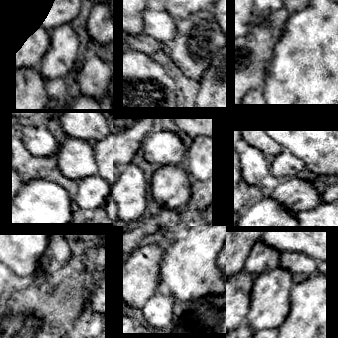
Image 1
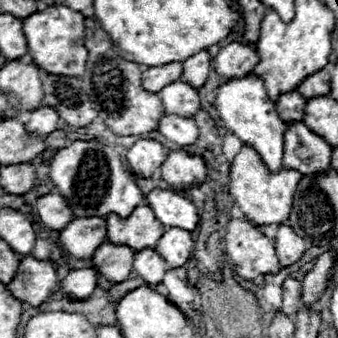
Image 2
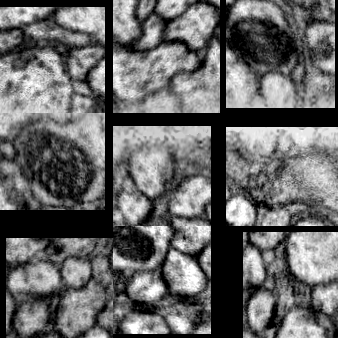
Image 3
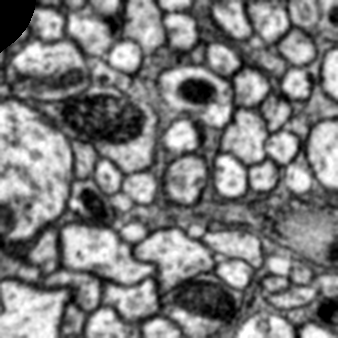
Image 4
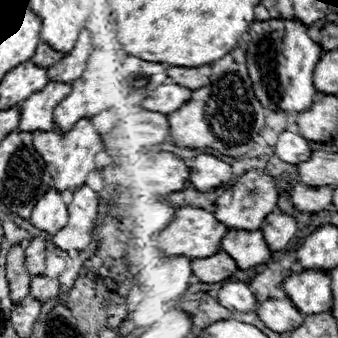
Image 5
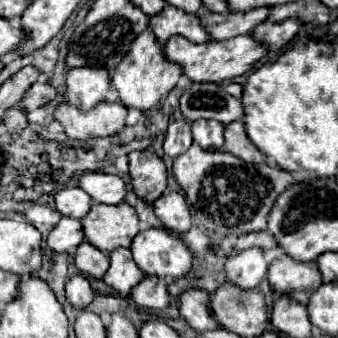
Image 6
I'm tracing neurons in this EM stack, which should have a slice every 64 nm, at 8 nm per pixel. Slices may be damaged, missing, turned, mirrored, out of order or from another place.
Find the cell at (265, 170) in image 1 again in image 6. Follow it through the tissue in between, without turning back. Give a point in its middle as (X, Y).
(209, 134)

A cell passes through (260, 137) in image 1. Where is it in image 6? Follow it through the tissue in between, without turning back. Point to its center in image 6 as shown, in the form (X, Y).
(238, 145)

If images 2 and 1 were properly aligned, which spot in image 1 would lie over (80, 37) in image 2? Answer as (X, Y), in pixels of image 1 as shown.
(259, 20)

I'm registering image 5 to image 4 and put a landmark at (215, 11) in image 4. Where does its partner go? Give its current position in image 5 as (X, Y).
(331, 227)

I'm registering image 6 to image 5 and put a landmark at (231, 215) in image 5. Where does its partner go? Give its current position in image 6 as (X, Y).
(145, 243)

